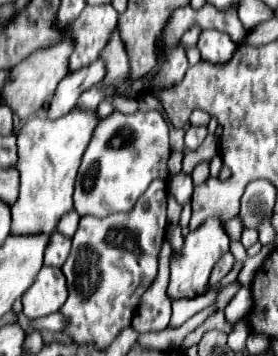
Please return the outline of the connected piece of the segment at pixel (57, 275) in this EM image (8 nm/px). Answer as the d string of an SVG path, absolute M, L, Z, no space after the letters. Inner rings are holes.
M43 265L37 273L35 283L23 295L23 313L29 319L37 319L49 313L59 311L59 307L67 299L65 275L59 267Z

